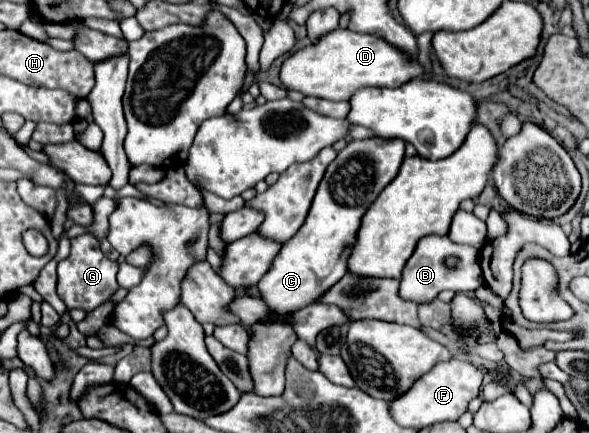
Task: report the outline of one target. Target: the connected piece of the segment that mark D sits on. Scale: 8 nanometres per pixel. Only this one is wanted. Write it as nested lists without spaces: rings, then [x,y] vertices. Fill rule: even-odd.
[[[337,28],[321,36],[317,42],[299,48],[283,62],[279,72],[279,80],[287,90],[297,90],[303,96],[325,100],[347,100],[355,90],[363,86],[397,88],[419,76],[423,76],[423,68],[417,60],[407,58],[377,36],[357,34],[347,28]]]

